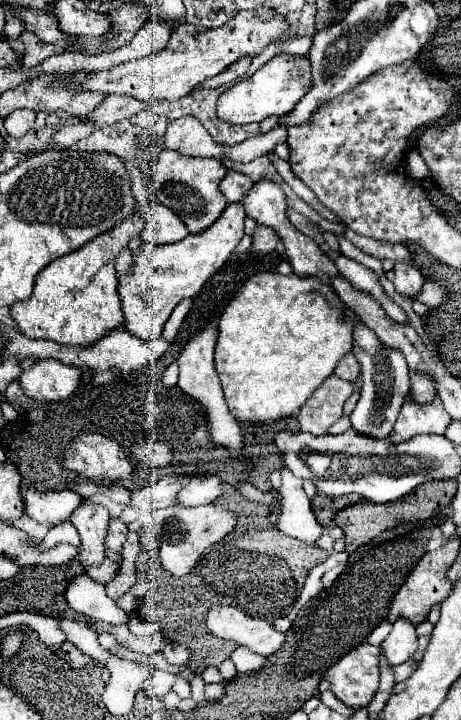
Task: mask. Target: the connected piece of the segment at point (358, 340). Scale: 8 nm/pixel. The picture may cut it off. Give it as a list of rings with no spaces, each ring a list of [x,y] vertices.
[[[344,307],[346,321],[354,325],[354,349],[352,353],[356,355],[360,369],[362,369],[362,391],[360,391],[360,401],[356,409],[350,415],[352,427],[358,433],[376,437],[376,439],[386,439],[396,423],[398,411],[404,403],[404,397],[408,395],[408,365],[404,355],[400,355],[400,349],[390,349],[384,347],[380,337],[372,333],[356,313],[352,313],[348,307]]]

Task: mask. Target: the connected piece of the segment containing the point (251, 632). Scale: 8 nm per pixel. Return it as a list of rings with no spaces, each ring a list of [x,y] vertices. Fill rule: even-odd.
[[[220,605],[220,609],[212,609],[212,613],[208,615],[208,629],[214,633],[222,633],[218,637],[250,647],[262,657],[274,655],[284,643],[284,635],[276,631],[268,621],[260,617],[250,617],[234,607],[226,609]]]

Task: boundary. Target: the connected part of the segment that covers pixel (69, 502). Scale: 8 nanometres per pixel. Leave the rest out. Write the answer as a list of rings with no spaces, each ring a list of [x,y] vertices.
[[[22,489],[24,497],[24,511],[40,523],[58,525],[66,521],[76,507],[80,507],[86,499],[74,491],[60,491],[60,493],[40,493],[36,489]]]

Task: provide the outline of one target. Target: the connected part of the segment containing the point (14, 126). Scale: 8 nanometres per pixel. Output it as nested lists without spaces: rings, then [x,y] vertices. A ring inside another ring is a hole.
[[[16,109],[16,111],[12,111],[12,113],[6,117],[4,123],[6,123],[8,135],[12,135],[12,137],[22,137],[22,135],[26,135],[26,133],[32,129],[34,121],[36,121],[36,111]]]

